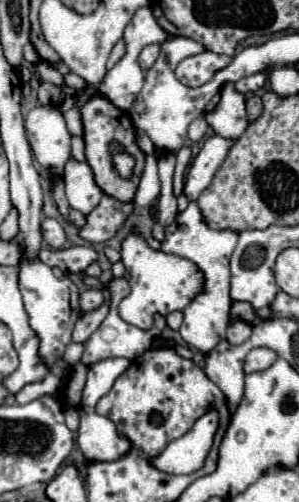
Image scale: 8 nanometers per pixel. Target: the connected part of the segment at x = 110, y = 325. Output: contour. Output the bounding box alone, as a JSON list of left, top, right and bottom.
[81,278,167,366]

